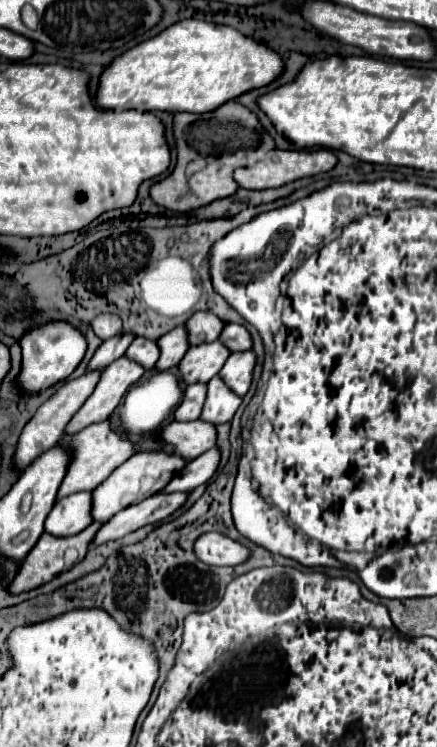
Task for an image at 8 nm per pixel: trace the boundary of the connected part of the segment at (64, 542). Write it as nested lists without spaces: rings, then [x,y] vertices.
[[[92,522],[92,524],[90,524],[86,530],[82,530],[80,534],[66,536],[66,538],[56,538],[56,536],[52,536],[52,534],[44,534],[44,536],[38,540],[38,544],[34,546],[34,550],[24,558],[24,562],[22,562],[22,566],[20,566],[18,574],[16,574],[16,578],[14,578],[12,584],[10,584],[10,592],[12,592],[12,594],[20,594],[20,592],[26,592],[26,590],[38,588],[38,586],[50,582],[54,576],[58,576],[58,574],[70,570],[74,564],[82,562],[84,556],[86,556],[86,552],[88,552],[88,546],[92,544],[92,540],[94,540],[94,536],[96,536],[96,532],[100,530],[102,524],[104,524],[104,522]]]

